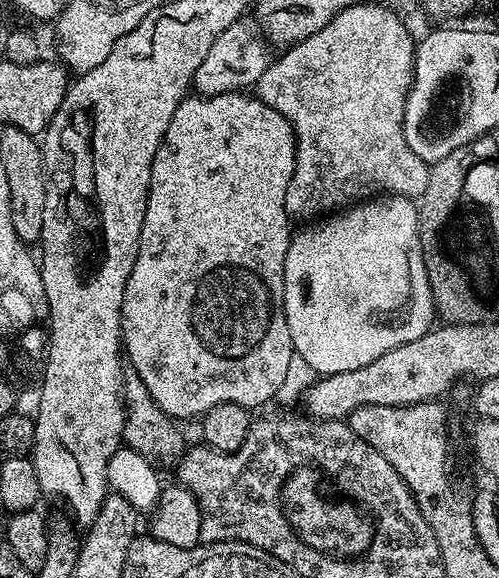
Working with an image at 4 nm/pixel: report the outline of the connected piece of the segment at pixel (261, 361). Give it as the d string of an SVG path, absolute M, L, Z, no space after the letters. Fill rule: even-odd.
M245 91L217 93L214 97L186 96L179 103L175 115L171 115L171 123L167 123L167 131L151 163L147 211L143 215L143 231L139 235L135 267L131 267L131 279L127 279L127 291L123 291L121 344L128 364L129 361L133 364L132 372L143 383L143 387L151 391L151 399L155 399L155 403L159 403L161 410L171 418L197 419L223 403L235 403L253 411L256 410L256 405L272 402L279 387L284 384L287 367L294 355L283 303L283 271L291 236L291 218L285 210L285 200L296 162L297 136L294 135L289 120L279 115L279 111L267 107L267 103L263 103L255 95Z

